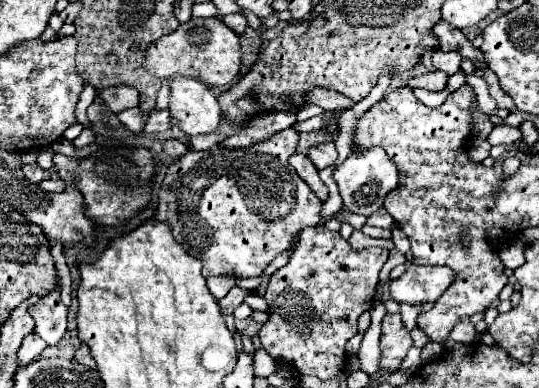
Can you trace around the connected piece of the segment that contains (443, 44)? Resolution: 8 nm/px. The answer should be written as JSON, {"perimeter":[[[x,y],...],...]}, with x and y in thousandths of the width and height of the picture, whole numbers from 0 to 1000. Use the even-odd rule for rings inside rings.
{"perimeter":[[[827,52],[813,57],[801,82],[805,82],[805,88],[813,93],[813,103],[816,103],[816,129],[824,129],[824,134],[842,129],[842,134],[853,134],[853,144],[872,149],[876,160],[883,160],[883,155],[894,160],[894,134],[891,134],[887,124],[879,124],[876,108],[872,108],[853,77],[839,72]]]}

